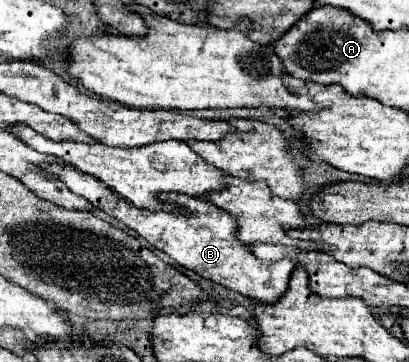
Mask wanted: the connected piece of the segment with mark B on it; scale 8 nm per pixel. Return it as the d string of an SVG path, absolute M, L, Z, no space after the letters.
M45 166L47 172L59 176L67 188L71 188L75 194L87 198L97 206L99 210L107 212L109 216L117 218L131 230L135 230L139 236L143 236L153 248L165 252L171 256L177 264L197 272L201 278L213 280L215 284L221 284L229 290L235 290L255 302L273 304L279 302L279 298L287 292L291 274L297 266L297 262L291 260L259 260L247 244L243 244L237 238L237 218L225 210L219 210L205 198L195 198L187 194L167 194L171 202L179 202L179 206L187 206L187 210L193 212L193 216L187 214L167 214L167 212L151 212L151 210L139 210L119 194L115 194L111 188L103 186L97 178L91 178L89 174L83 174L71 166Z

